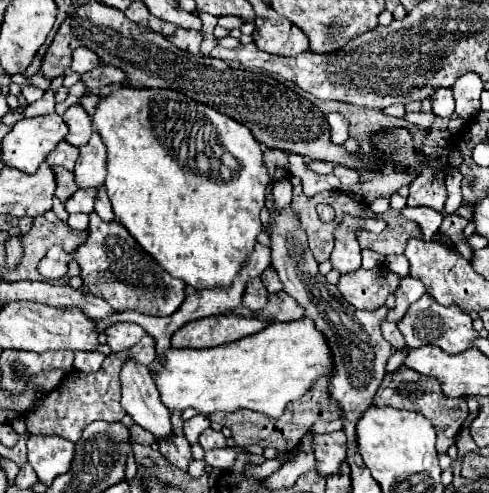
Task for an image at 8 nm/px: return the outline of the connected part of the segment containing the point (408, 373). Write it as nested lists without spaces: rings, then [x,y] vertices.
[[[398,367],[394,373],[386,373],[376,395],[374,395],[374,405],[390,405],[396,409],[406,409],[406,411],[416,411],[422,413],[426,419],[432,421],[436,433],[438,433],[438,453],[446,453],[450,445],[454,445],[454,437],[456,437],[456,429],[462,427],[464,419],[468,417],[468,405],[466,399],[446,399],[440,383],[432,377],[420,375],[418,371],[410,369],[410,367]]]

